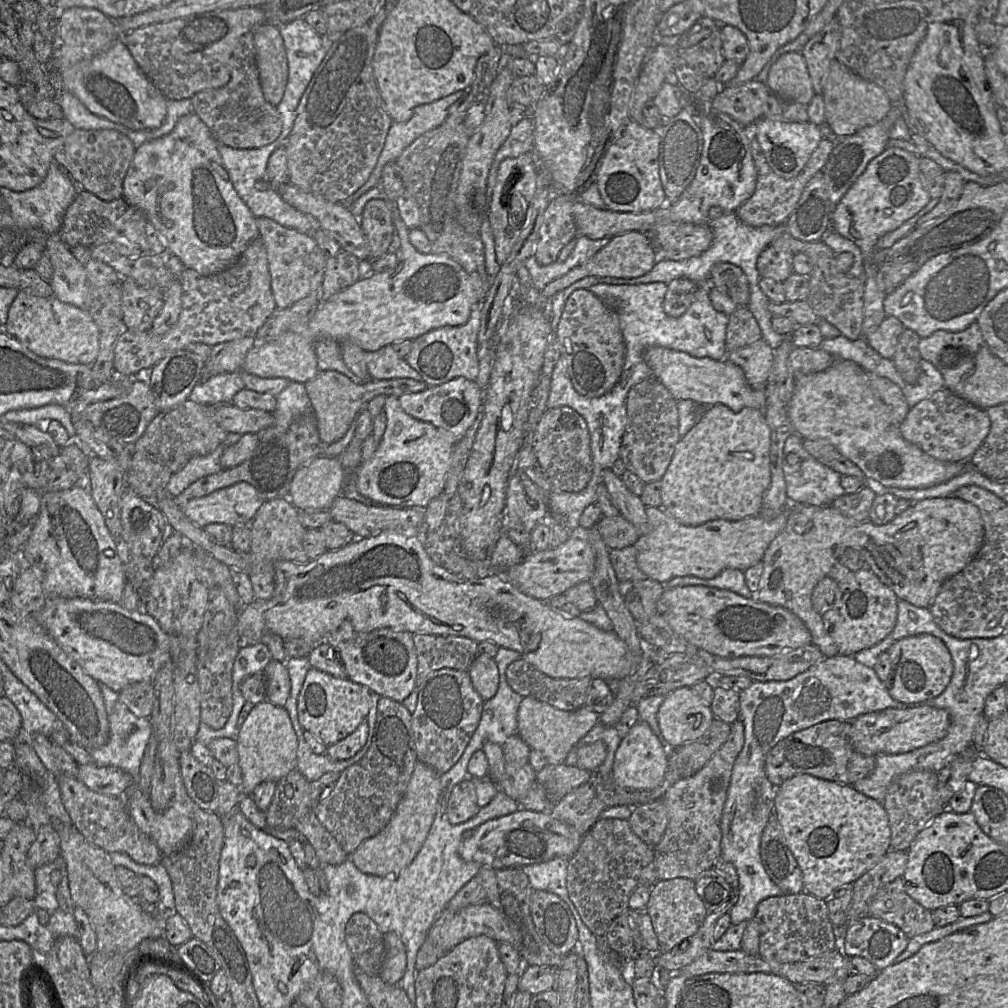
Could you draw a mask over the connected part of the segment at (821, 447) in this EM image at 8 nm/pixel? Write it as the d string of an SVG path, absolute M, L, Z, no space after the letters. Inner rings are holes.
M803 439L802 444L804 449L821 464L841 475L852 476L867 482L862 470L828 441Z

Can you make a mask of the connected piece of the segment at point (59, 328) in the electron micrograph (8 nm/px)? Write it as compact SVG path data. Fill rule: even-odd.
M20 290L13 301L4 332L38 356L91 365L99 353L100 329L85 308L60 301L55 295L37 296Z

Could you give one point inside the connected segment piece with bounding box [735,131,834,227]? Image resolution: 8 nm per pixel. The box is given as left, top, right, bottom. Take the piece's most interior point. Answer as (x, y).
(774, 199)

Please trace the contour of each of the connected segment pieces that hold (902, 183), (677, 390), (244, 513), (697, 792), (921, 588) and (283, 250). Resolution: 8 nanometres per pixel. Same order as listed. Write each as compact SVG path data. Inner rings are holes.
M887 147L868 163L832 213L831 227L855 243L864 256L863 338L875 331L886 317L883 301L887 293L879 288L876 279L877 268L871 261L871 256L877 250L877 241L915 216L931 200L920 180L919 158L919 155L906 150Z
M650 346L644 350L644 360L658 379L672 394L675 400L692 400L698 404L712 406L723 404L738 412L745 407L762 410L766 395L764 389L752 388L743 370L729 360L697 358L688 353L661 346Z
M237 482L189 500L182 510L191 522L202 528L212 523L234 527L250 525L263 503L264 499L252 485Z
M738 719L731 726L727 741L708 763L692 776L680 779L662 797L667 808L668 824L662 839L654 847L658 880L695 880L703 872L714 868L716 861L722 857L721 819L734 763L745 743L743 722Z
M957 497L928 498L918 502L914 502L905 511L903 511L900 514L896 514L895 517L890 522L884 525L875 525L870 521L857 522L843 515L840 511L834 509L831 506L790 504L788 508L788 518L785 528L772 540L772 542L766 549L764 557L762 559L763 573L760 578L760 588L756 593L756 598L761 602L765 602L767 604L775 606L781 606L794 613L809 630L812 637L811 644L816 646L825 657L834 657L838 655L837 646L835 645L831 637L824 629L822 615L813 608L811 602L811 595L816 584L822 578L828 576L831 567L836 561L838 561L839 556L845 549L854 548L858 550L862 555L862 557L864 558L868 569L871 570L883 584L889 587L895 593L895 595L899 600L904 600L916 607L930 608L943 583L947 579L951 578L952 576L962 571L976 557L983 544L983 540L984 540L984 527L978 508L973 504L964 501L962 499L959 499Z
M255 217L267 253L271 291L277 308L286 308L307 297L321 286L326 257L310 233L287 228L272 219Z

